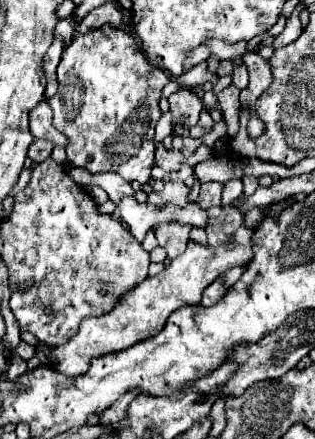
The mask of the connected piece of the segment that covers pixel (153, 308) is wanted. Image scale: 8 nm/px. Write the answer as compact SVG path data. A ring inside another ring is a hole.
M244 225L234 233L234 239L216 247L202 247L196 243L188 243L186 251L172 259L172 263L158 275L146 277L146 281L134 291L126 293L122 301L114 307L114 311L102 317L86 317L78 329L78 333L62 347L52 349L50 359L52 367L68 377L84 375L90 367L90 361L114 351L128 349L148 337L154 337L166 325L166 319L172 311L186 305L200 305L200 297L204 287L208 287L218 275L222 275L230 265L246 265L252 259L252 233L254 229L246 229Z

